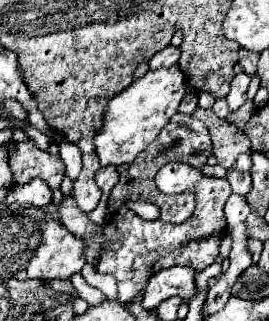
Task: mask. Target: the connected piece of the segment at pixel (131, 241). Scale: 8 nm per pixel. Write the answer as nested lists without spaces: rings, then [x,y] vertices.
[[[170,162],[170,164],[162,166],[160,172],[156,174],[156,186],[162,194],[192,192],[196,196],[196,210],[194,210],[192,218],[188,218],[182,224],[166,224],[166,222],[160,222],[160,220],[144,220],[132,210],[126,210],[124,214],[110,214],[110,218],[104,224],[104,230],[102,230],[104,232],[104,248],[102,248],[102,254],[98,258],[96,270],[100,274],[112,274],[118,280],[118,302],[124,302],[124,304],[130,302],[138,292],[142,292],[146,282],[158,270],[164,270],[164,268],[170,268],[170,266],[190,266],[196,272],[202,272],[204,268],[208,268],[216,260],[220,240],[224,238],[224,230],[226,230],[224,202],[232,194],[230,184],[228,184],[226,178],[208,178],[202,172],[198,172],[194,166]]]

